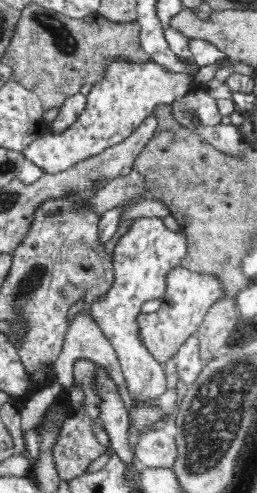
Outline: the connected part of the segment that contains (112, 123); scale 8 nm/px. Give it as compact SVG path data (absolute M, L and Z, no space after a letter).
M116 58L108 63L103 78L93 84L86 96L86 107L80 117L62 134L44 134L32 141L22 153L45 173L56 174L74 167L86 158L102 153L124 141L140 126L140 123L153 113L158 103L171 104L184 96L193 87L193 78L183 73L160 69L158 65L147 62L130 62Z

